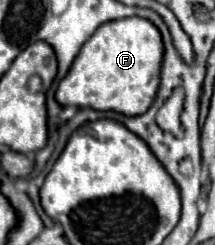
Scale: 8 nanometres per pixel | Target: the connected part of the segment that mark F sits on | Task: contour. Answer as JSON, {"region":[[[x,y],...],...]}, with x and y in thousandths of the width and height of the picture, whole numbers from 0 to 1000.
{"region":[[[605,65],[474,98],[372,196],[316,310],[279,335],[260,408],[288,433],[419,433],[586,473],[670,465],[735,376],[763,180],[744,122],[679,73]]]}

